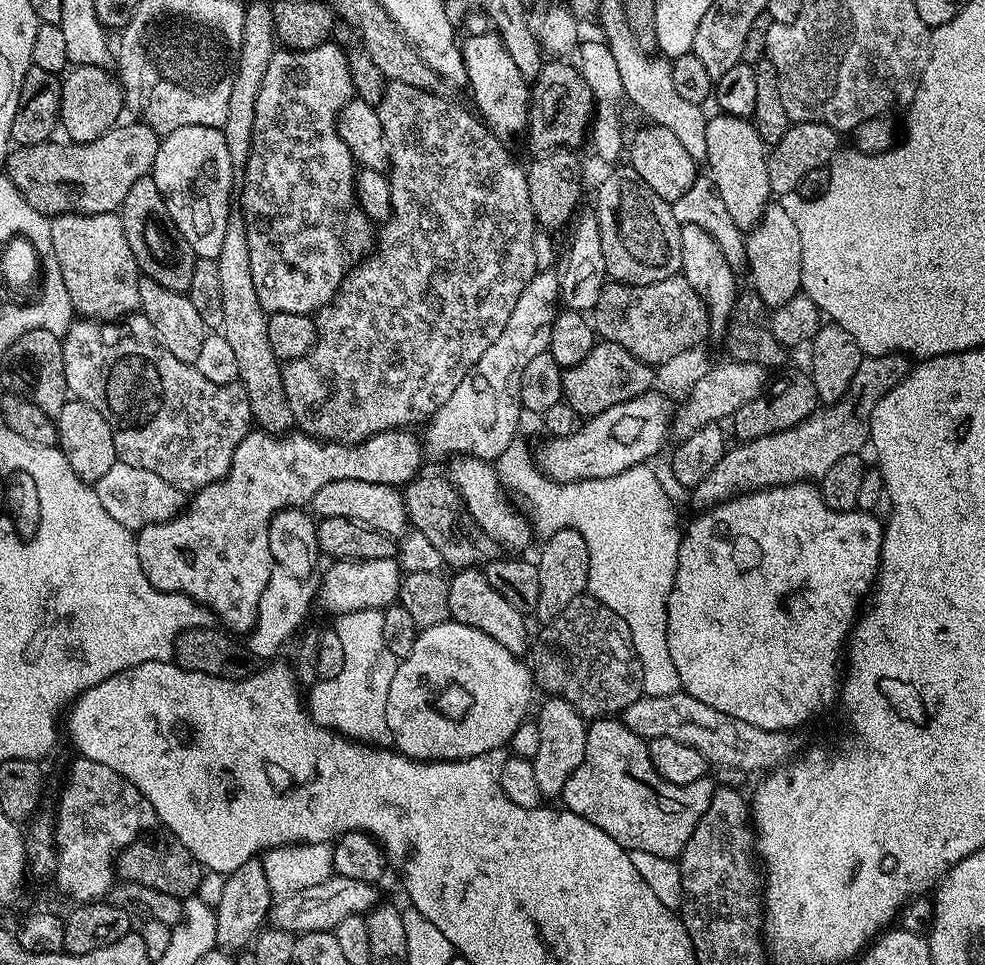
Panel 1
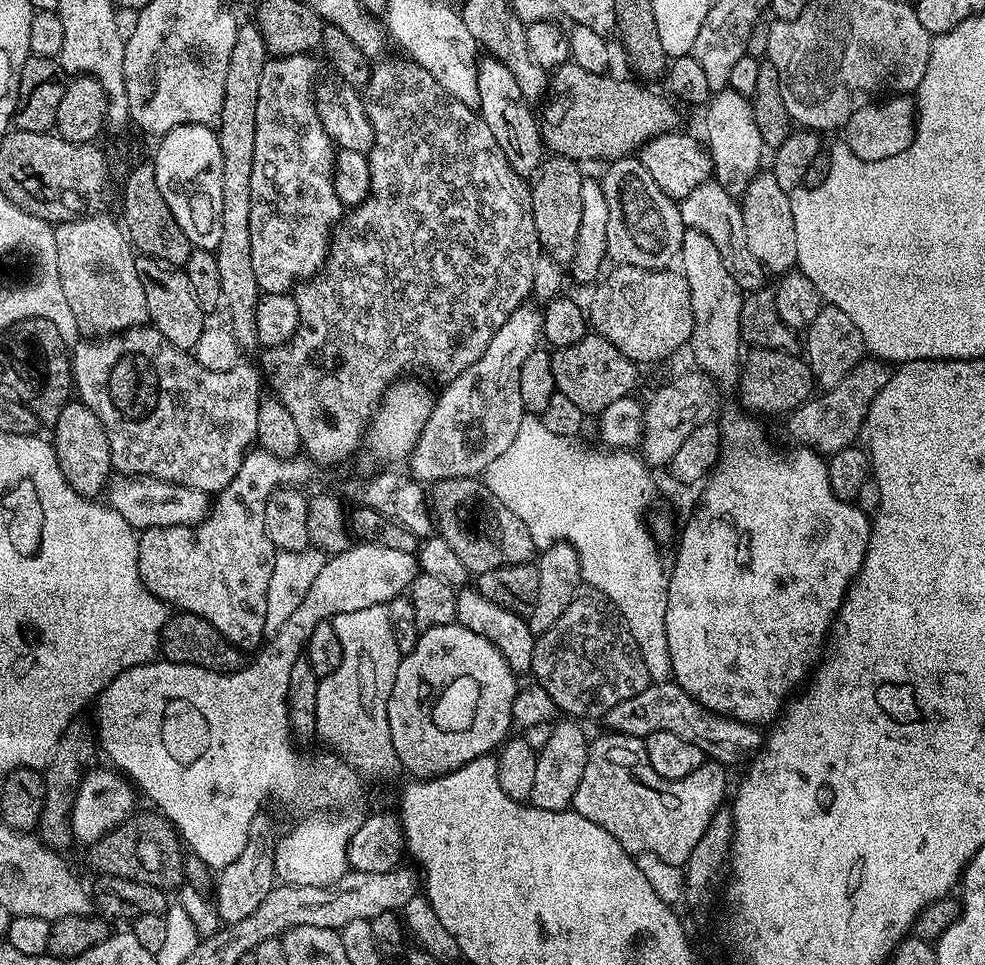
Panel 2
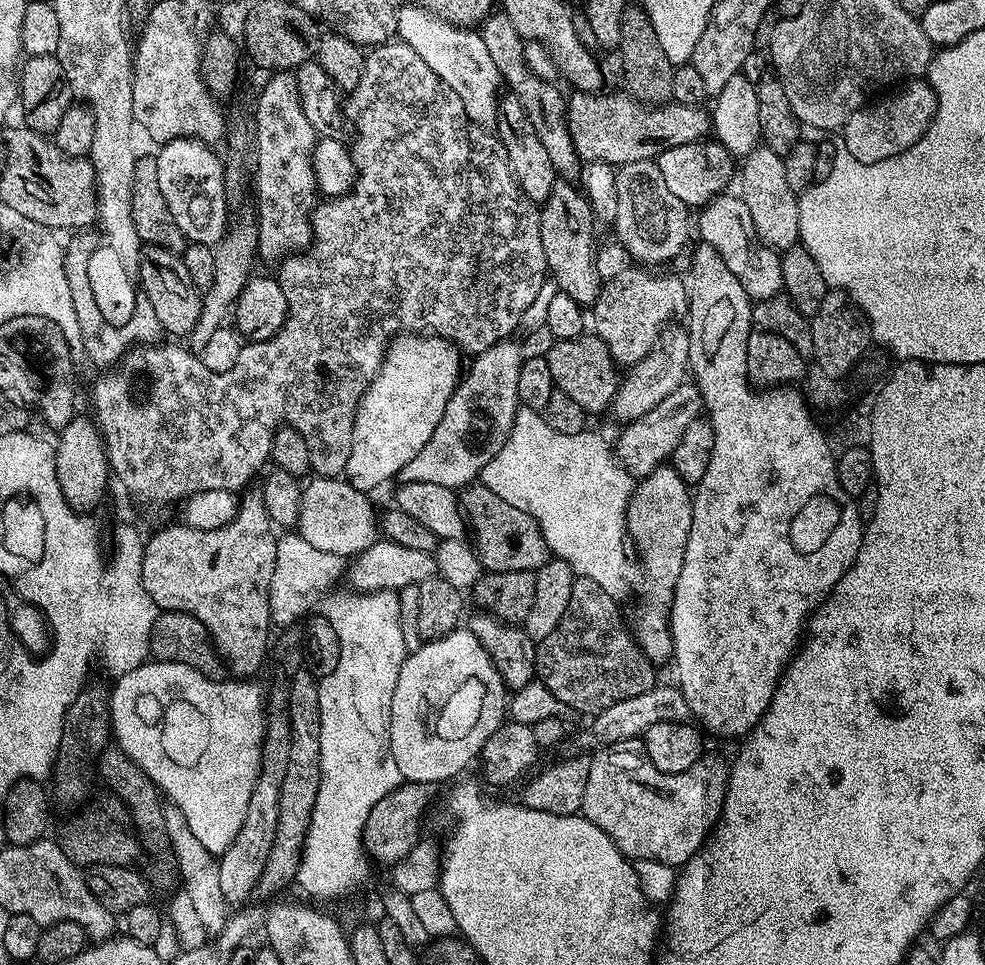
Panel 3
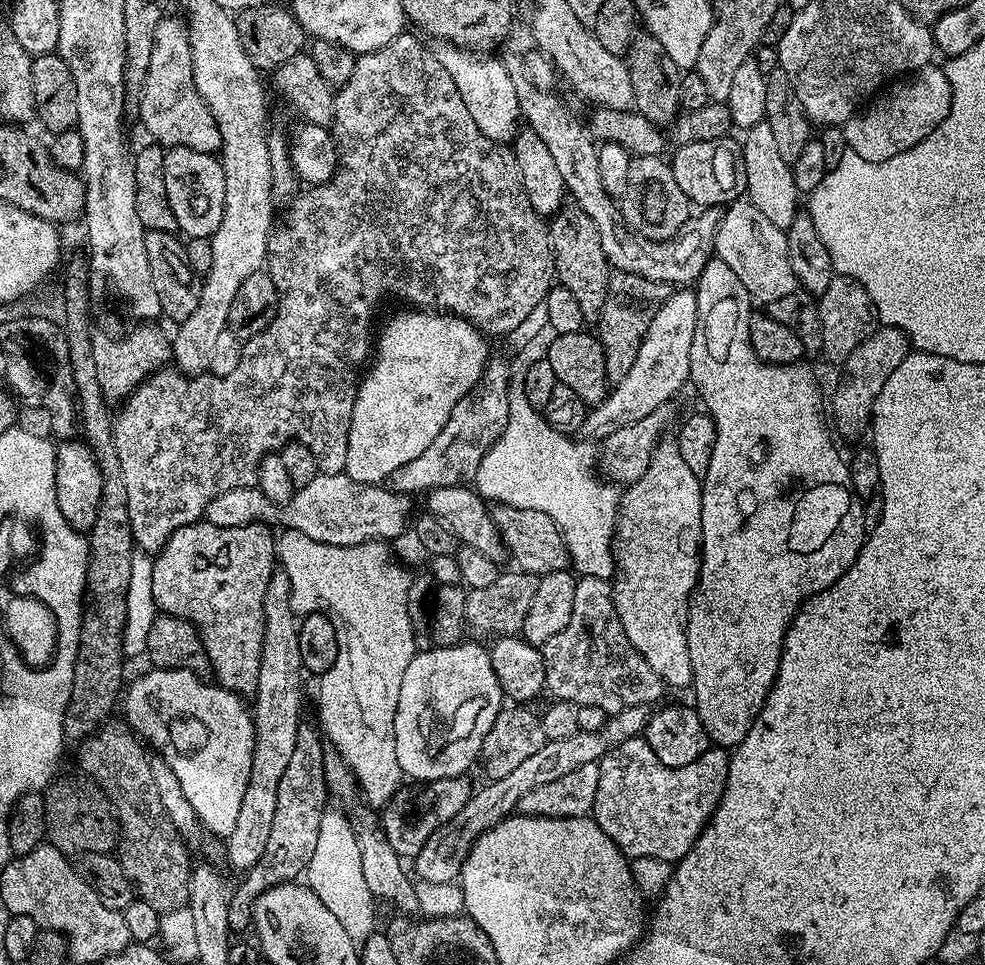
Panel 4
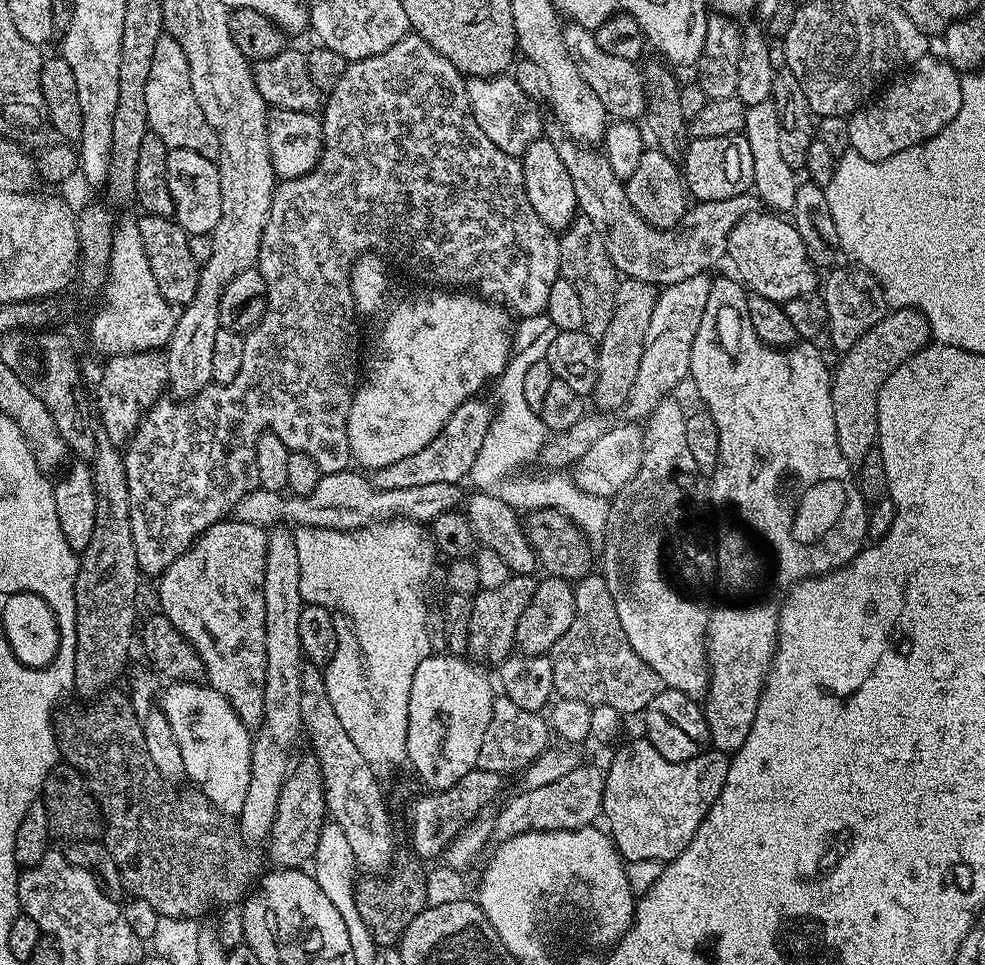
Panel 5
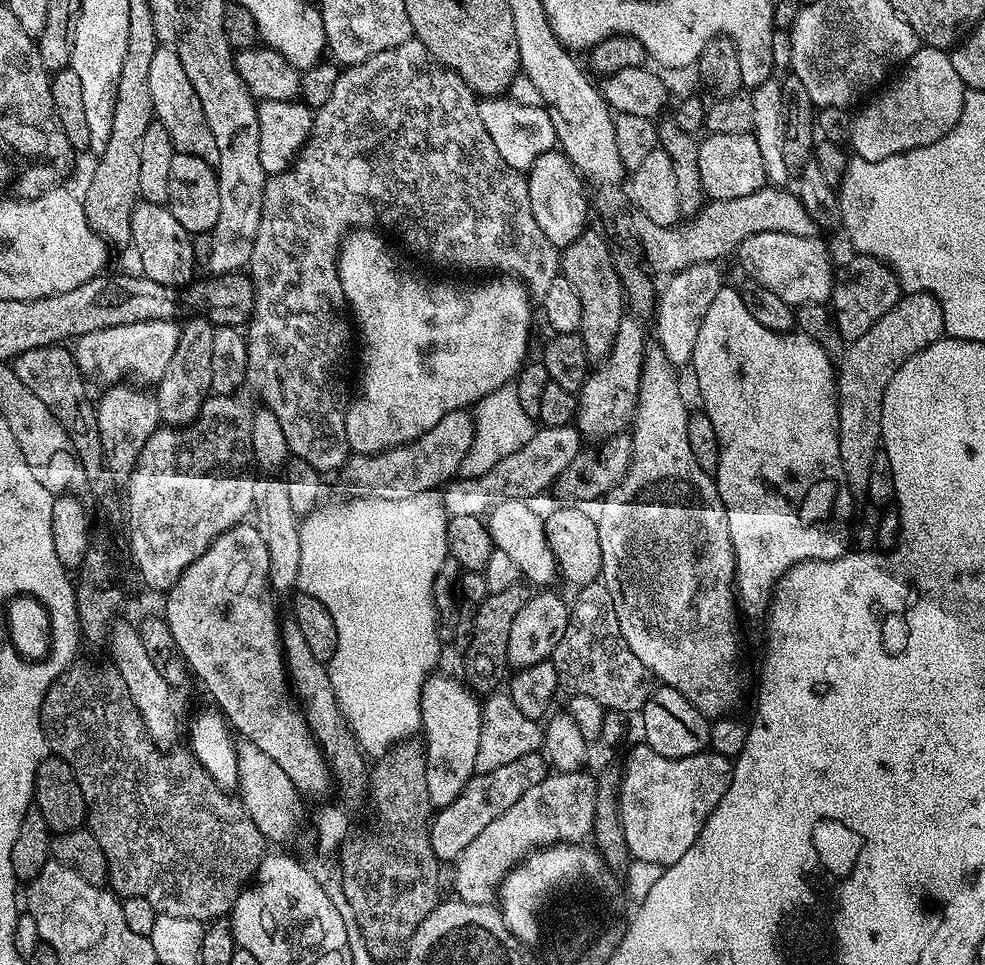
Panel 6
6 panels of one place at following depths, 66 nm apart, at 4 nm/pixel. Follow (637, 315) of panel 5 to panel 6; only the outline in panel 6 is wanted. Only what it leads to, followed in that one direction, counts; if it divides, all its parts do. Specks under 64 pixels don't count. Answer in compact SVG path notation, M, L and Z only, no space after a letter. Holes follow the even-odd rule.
M625 315L623 322L618 326L618 334L614 334L614 346L606 358L595 365L594 370L589 371L588 380L580 387L578 393L578 407L575 414L574 425L583 439L588 442L603 442L612 436L621 435L631 425L636 415L636 396L640 393L640 375L644 365L644 328L632 317Z

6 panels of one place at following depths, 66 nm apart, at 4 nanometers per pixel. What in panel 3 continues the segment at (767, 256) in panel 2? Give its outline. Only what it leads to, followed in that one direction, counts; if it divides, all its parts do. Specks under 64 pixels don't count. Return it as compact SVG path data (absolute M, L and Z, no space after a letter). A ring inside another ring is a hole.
M765 146L752 149L749 156L743 157L738 168L738 195L746 202L746 210L750 210L752 230L755 239L765 248L773 250L787 250L800 239L798 226L797 189L786 182L786 166L781 153L770 150Z

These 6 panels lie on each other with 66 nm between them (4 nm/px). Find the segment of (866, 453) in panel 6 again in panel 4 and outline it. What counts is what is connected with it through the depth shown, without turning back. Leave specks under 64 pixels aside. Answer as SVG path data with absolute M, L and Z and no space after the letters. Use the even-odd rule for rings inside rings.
M880 326L875 329L873 334L866 338L864 342L848 358L842 363L844 373L840 376L840 381L836 384L836 389L832 392L832 416L830 412L830 420L836 423L836 428L845 436L846 439L852 440L855 436L860 436L869 431L872 423L872 407L878 398L878 394L882 390L882 386L886 386L886 378L890 378L890 374L894 374L894 370L898 370L898 366L902 366L902 362L908 357L910 345L907 336L897 328Z

